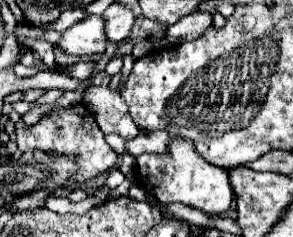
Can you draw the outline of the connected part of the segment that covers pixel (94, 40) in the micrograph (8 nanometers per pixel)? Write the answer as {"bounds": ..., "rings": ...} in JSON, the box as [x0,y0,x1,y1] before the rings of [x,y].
{"bounds":[58,16,108,56],"rings":[[[88,16],[86,20],[78,22],[76,26],[62,32],[62,38],[58,44],[78,56],[90,56],[90,54],[102,54],[108,46],[106,38],[106,20],[102,16]]]}

